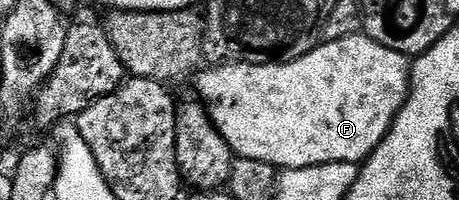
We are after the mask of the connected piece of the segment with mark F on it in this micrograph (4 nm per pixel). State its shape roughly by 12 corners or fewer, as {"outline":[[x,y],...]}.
{"outline":[[361,32],[196,82],[233,155],[363,163],[408,99]]}

